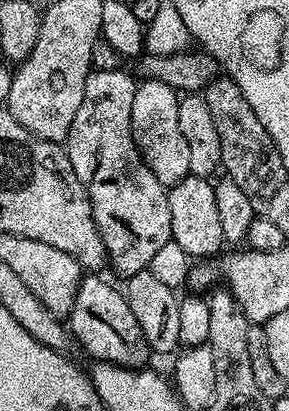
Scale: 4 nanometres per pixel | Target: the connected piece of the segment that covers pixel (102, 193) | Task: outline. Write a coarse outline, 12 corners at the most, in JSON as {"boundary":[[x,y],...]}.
{"boundary":[[90,71],[69,135],[108,263],[146,271],[173,238],[133,140],[138,81]]}

